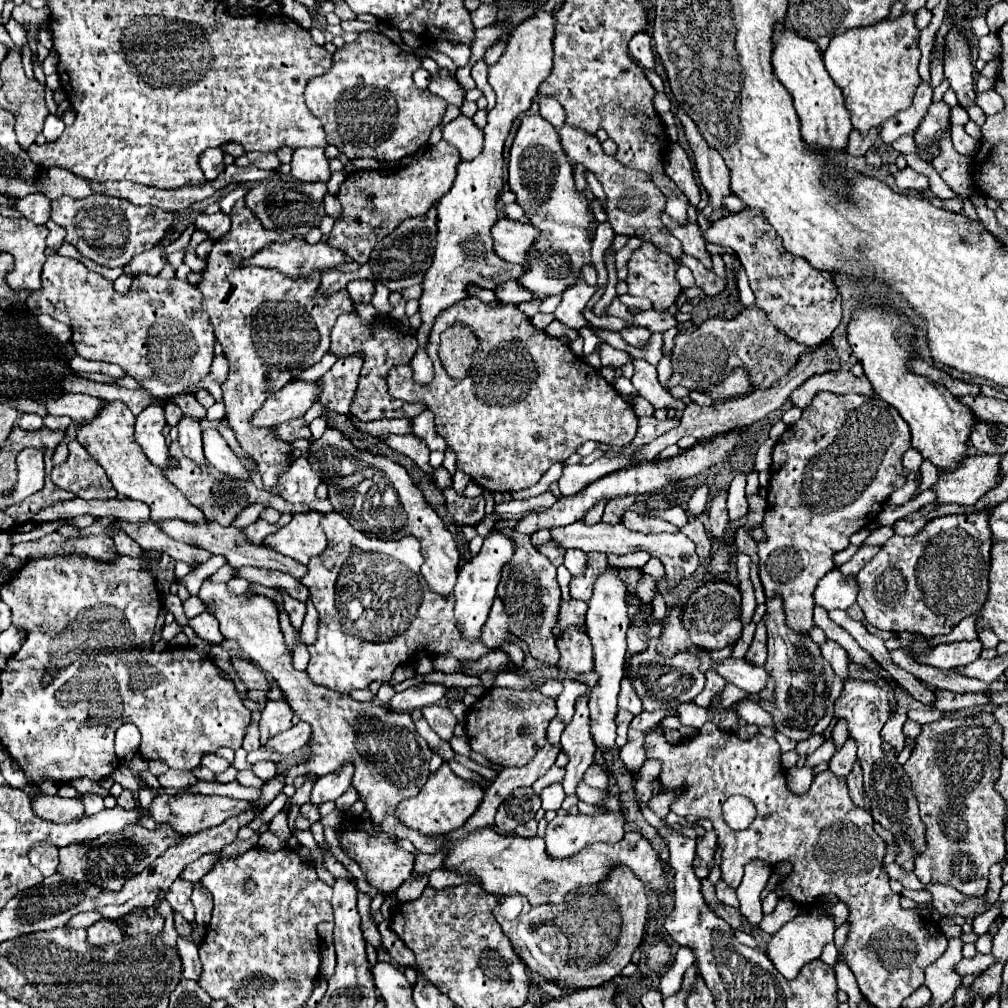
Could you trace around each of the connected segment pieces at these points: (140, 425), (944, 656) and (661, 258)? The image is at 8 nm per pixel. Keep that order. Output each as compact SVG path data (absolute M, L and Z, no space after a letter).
M154 404L144 408L144 412L136 418L136 442L142 446L144 454L148 456L148 460L152 460L152 464L156 464L158 468L174 468L178 466L178 462L172 460L168 454L166 438L162 434L164 426L164 406Z
M976 638L976 640L964 640L952 644L938 644L922 654L912 652L912 656L916 656L920 664L930 664L936 668L956 668L978 660L980 652L982 652L982 642Z
M642 242L640 250L636 250L628 262L628 268L628 294L648 296L658 312L668 310L682 292L676 280L678 264L650 242Z

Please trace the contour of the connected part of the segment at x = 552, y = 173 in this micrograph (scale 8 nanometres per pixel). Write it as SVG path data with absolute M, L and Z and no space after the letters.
M524 116L510 150L508 164L508 184L516 194L516 202L526 212L528 224L536 230L548 230L546 236L538 236L528 252L528 262L524 262L524 276L518 284L538 298L562 294L578 282L584 266L592 266L590 244L594 236L594 212L588 204L584 192L576 190L574 184L574 164L566 160L562 152L560 136L556 128L542 116Z

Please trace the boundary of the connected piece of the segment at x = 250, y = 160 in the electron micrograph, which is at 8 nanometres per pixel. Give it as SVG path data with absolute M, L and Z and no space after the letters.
M270 152L270 154L244 154L242 158L238 158L238 166L248 166L248 164L254 164L256 168L264 168L264 170L274 170L282 162L278 160L276 152Z

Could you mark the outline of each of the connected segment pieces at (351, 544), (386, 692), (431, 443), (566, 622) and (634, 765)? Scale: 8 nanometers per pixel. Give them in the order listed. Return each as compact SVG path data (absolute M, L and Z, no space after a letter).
M340 512L322 514L320 524L328 536L328 548L324 550L324 556L318 556L308 564L308 572L300 578L300 582L312 592L312 602L320 614L318 640L308 646L308 674L316 684L324 684L336 692L350 692L352 688L368 688L374 680L388 682L392 672L406 662L418 662L420 658L432 660L440 654L448 654L458 660L478 660L490 652L480 640L470 642L456 628L454 596L442 598L432 592L424 576L420 576L424 558L414 536L400 540L368 538L354 530Z
M387 683L382 684L378 693L369 702L374 704L380 704L380 706L387 707L389 700L395 695L395 691L392 686Z
M424 410L420 416L416 416L412 420L412 434L418 436L420 440L424 440L430 450L442 450L442 452L446 450L446 442L436 432L436 428L434 428L434 414L430 410Z
M580 600L562 602L562 606L560 606L560 618L558 618L558 626L554 628L554 634L558 636L568 626L582 626L584 624L584 612L586 612L586 608L588 608L588 604L580 602Z
M654 726L654 728L648 728L648 730L634 730L634 728L628 730L628 742L620 748L620 758L622 758L624 766L626 766L630 772L642 768L642 764L644 764L644 760L646 760L644 736L650 734L650 732L660 732L660 734L664 734L664 728L662 728L662 726Z

